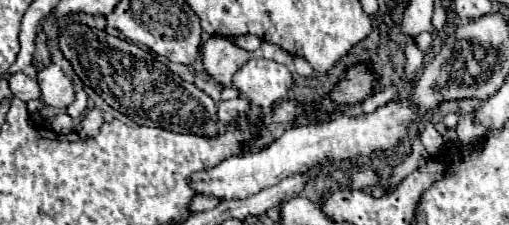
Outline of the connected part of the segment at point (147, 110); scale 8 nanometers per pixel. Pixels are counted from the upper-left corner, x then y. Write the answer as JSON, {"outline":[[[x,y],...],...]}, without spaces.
{"outline":[[[72,23],[66,33],[60,35],[60,49],[86,87],[92,87],[110,107],[130,117],[136,125],[208,137],[218,133],[216,103],[196,85],[174,75],[164,63],[138,45],[80,23]]]}

